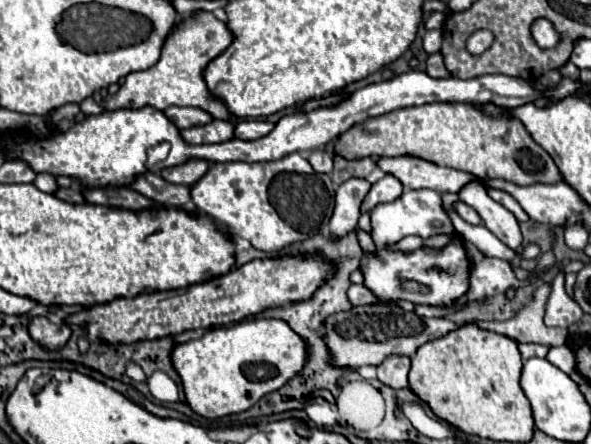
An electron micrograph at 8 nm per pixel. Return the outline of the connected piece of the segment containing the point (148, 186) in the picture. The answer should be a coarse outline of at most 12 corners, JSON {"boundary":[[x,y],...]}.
{"boundary":[[147,172],[131,184],[143,196],[181,208],[191,204],[191,188]]}

